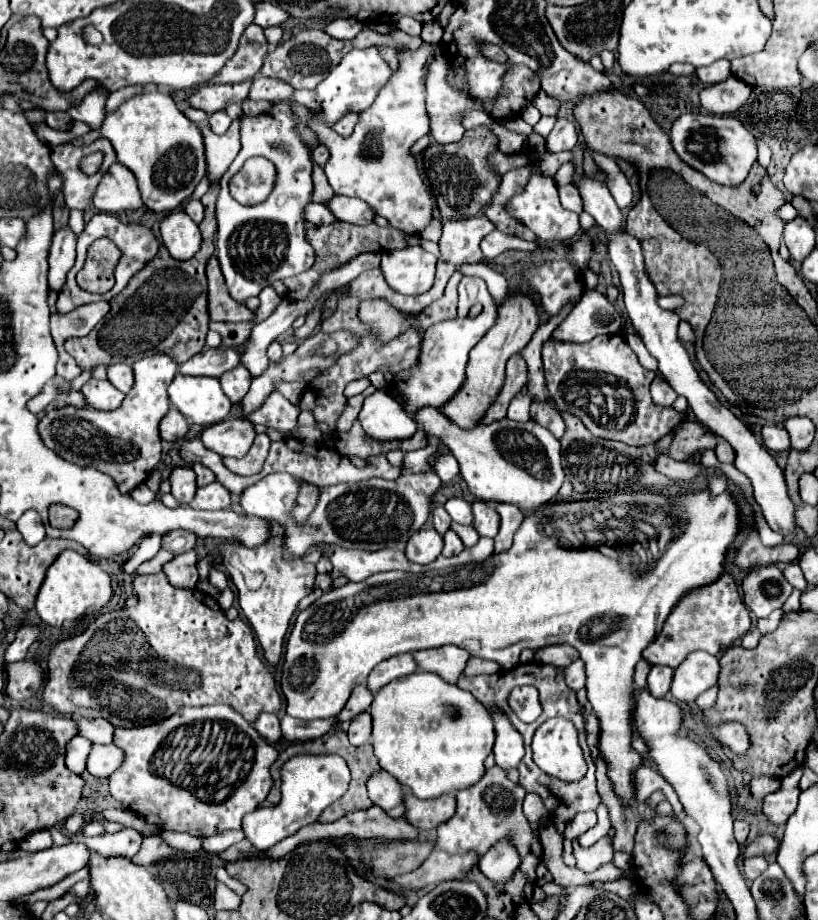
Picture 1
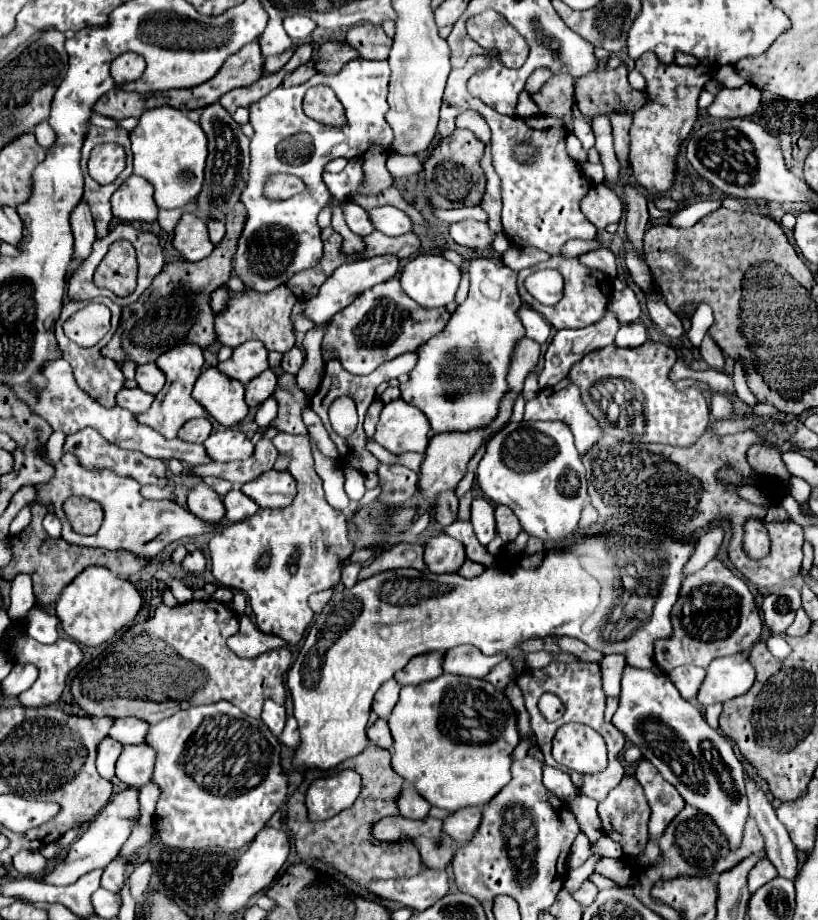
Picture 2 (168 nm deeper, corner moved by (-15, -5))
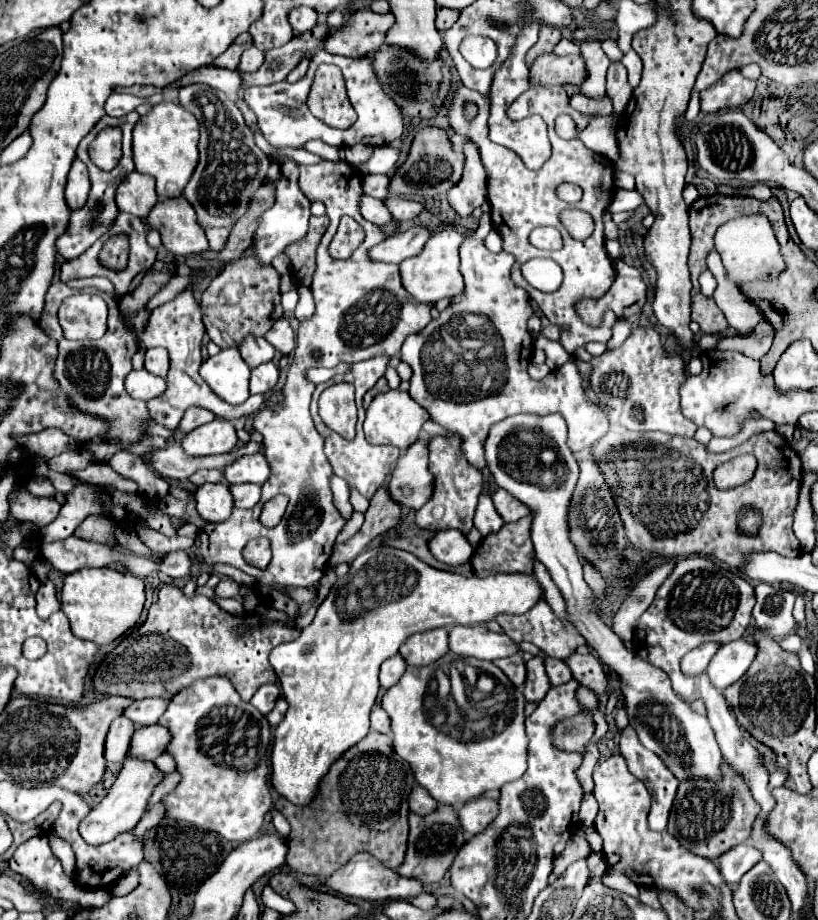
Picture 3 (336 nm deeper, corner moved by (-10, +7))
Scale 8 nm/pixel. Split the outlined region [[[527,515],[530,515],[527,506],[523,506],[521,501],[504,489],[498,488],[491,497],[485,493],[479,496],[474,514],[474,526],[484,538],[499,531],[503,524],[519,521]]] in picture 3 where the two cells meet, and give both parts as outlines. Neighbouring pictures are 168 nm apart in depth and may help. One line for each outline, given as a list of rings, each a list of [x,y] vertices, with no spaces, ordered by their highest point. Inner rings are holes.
[[[498,488],[495,490],[492,494],[492,501],[504,524],[519,521],[522,517],[530,515],[530,509],[527,506],[523,506],[521,501],[512,497],[504,489]]]
[[[482,493],[477,502],[474,514],[474,526],[481,533],[482,538],[491,533],[496,533],[503,527],[504,521],[495,510],[492,496]]]

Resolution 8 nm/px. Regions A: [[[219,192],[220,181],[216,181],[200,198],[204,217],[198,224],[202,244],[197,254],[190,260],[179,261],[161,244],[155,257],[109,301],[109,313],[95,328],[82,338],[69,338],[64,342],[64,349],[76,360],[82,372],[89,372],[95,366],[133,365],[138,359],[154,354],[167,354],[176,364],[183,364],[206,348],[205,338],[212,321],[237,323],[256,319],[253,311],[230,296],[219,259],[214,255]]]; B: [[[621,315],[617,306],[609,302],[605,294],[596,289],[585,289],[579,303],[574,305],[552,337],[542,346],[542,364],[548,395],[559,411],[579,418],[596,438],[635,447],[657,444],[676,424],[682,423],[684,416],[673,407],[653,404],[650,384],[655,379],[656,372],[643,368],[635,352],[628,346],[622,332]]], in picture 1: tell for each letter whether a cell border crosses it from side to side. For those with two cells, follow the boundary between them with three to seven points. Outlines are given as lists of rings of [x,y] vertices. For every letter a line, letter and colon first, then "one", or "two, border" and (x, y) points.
A: two, border (214, 255), (211, 255), (206, 260), (205, 265), (207, 311), (212, 320)
B: two, border (621, 332), (595, 335), (584, 342), (565, 342), (551, 338)

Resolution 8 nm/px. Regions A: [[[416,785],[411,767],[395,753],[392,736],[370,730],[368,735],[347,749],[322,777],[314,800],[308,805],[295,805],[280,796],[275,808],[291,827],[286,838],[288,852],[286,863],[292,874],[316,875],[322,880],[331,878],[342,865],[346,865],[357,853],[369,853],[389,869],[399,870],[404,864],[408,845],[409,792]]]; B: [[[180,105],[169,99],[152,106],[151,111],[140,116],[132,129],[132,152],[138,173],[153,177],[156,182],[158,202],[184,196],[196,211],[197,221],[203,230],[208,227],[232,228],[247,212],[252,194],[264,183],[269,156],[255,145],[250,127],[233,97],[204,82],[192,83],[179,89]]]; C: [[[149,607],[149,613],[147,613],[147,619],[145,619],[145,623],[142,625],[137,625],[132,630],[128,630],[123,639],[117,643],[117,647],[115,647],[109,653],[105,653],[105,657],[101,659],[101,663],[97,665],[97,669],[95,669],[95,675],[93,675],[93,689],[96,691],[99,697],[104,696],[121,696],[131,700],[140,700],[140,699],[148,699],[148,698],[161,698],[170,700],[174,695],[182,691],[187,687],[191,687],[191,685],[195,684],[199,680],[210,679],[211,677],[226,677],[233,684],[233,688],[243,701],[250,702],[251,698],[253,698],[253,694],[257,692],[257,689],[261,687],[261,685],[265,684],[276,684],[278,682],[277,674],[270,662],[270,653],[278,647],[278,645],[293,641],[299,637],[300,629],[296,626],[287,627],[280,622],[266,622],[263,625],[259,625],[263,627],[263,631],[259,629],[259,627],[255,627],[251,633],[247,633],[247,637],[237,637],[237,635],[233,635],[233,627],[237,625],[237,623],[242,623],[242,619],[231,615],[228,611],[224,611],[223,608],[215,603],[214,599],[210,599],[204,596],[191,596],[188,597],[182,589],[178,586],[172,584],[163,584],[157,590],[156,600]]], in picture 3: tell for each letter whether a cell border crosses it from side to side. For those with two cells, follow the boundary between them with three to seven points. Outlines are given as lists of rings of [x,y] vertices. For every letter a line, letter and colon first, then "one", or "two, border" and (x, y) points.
A: one
B: two, border (179, 106), (186, 108), (196, 118), (199, 126), (197, 163), (183, 189), (183, 195)
C: one

